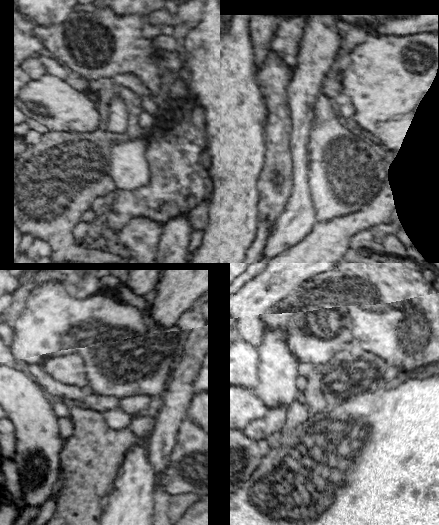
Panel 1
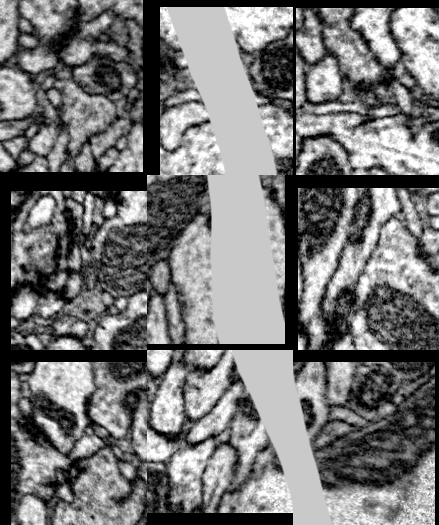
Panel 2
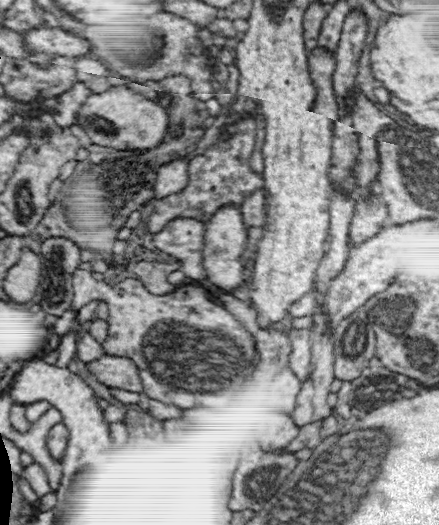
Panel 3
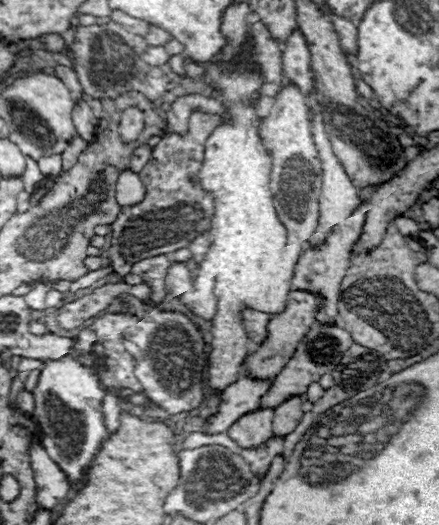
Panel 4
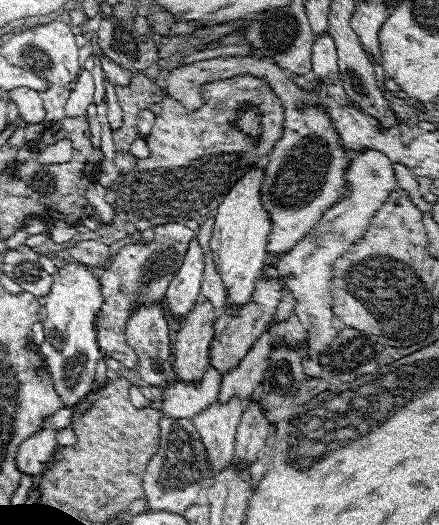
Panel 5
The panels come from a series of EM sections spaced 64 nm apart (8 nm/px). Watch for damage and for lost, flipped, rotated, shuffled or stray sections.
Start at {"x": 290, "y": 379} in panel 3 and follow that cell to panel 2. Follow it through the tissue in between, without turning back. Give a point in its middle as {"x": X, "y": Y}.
{"x": 151, "y": 446}

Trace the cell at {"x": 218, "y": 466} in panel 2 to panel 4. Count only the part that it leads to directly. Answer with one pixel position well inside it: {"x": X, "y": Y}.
{"x": 287, "y": 417}

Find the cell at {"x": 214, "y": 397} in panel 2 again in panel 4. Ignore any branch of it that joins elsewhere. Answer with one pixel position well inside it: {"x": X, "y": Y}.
{"x": 285, "y": 332}

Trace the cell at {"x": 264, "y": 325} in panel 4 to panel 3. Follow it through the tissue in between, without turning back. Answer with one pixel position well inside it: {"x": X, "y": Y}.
{"x": 301, "y": 354}

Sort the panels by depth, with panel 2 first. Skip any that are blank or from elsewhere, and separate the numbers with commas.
2, 5, 4, 1, 3

